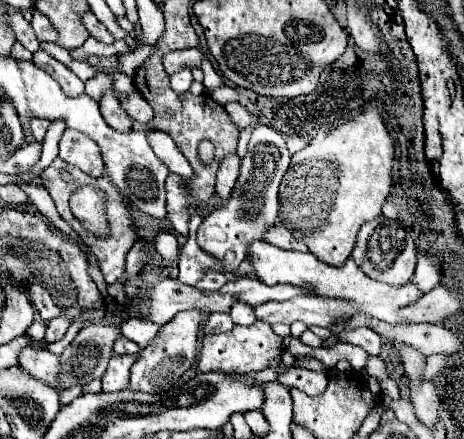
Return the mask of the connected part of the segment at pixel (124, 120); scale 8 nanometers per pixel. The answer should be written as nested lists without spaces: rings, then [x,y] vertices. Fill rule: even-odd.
[[[104,91],[104,95],[98,101],[98,105],[100,105],[100,111],[104,115],[104,121],[108,121],[108,125],[112,129],[118,129],[120,133],[130,131],[132,119],[126,115],[126,111],[122,111],[120,101],[116,99],[116,95],[112,91]]]

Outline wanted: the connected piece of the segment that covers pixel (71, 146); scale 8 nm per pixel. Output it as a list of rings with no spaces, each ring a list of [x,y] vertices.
[[[66,129],[60,139],[60,159],[88,173],[90,177],[100,177],[104,173],[104,161],[100,147],[76,129]]]

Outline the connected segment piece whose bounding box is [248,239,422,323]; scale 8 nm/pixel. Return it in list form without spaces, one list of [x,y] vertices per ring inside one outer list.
[[[252,241],[248,247],[252,265],[256,269],[256,275],[262,283],[266,285],[278,285],[278,283],[288,283],[294,287],[302,287],[312,291],[314,295],[320,297],[338,297],[338,299],[348,299],[358,303],[358,307],[364,313],[370,313],[372,317],[386,321],[386,323],[400,323],[398,319],[398,309],[414,303],[422,291],[414,285],[414,283],[406,283],[402,287],[392,287],[380,281],[374,281],[370,277],[366,277],[362,273],[362,269],[358,269],[358,265],[354,265],[354,261],[346,261],[340,267],[332,267],[326,265],[322,261],[318,261],[312,253],[296,253],[296,251],[284,251],[278,249],[266,241]]]

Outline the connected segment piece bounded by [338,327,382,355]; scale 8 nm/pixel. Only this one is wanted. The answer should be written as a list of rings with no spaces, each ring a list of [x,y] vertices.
[[[364,327],[354,329],[350,333],[342,333],[338,339],[346,341],[346,343],[352,343],[352,345],[360,345],[370,355],[378,355],[380,349],[382,349],[382,339],[372,329],[364,329]]]

